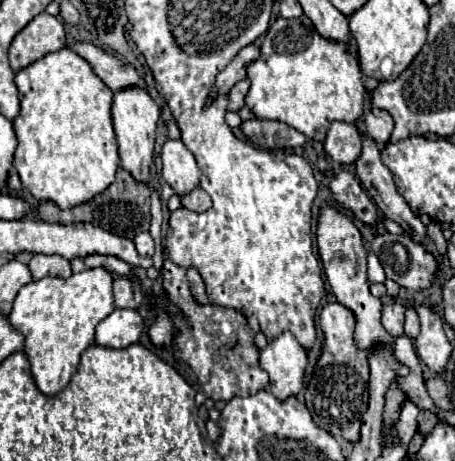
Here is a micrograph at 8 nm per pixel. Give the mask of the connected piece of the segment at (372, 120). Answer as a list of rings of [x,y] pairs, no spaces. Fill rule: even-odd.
[[[372,108],[366,116],[366,134],[382,148],[384,144],[388,144],[390,136],[392,136],[392,130],[394,130],[394,120],[388,112],[384,110],[378,110],[378,108]]]

